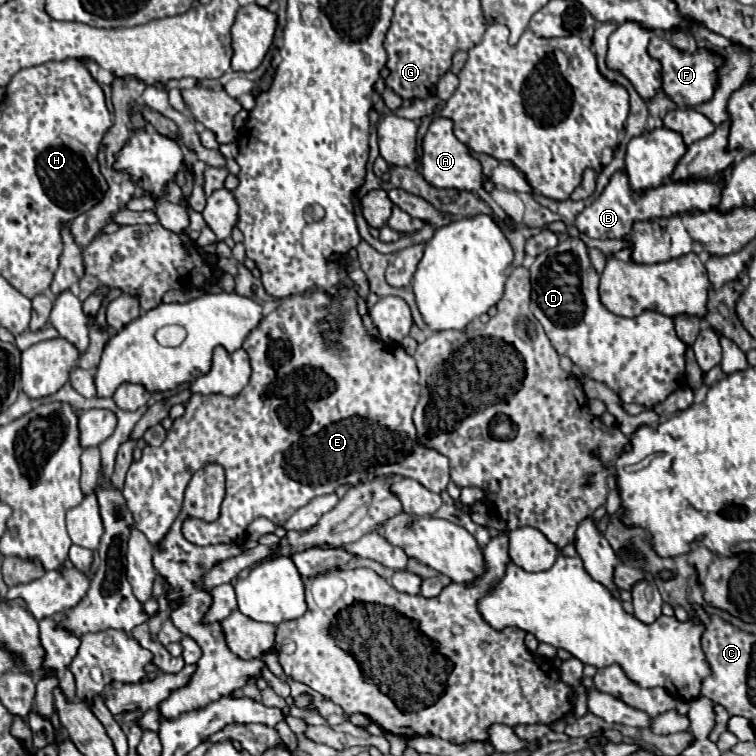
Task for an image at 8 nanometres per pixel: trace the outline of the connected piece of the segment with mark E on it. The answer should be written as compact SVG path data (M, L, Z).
M352 281L340 283L336 289L342 313L336 343L328 339L332 323L326 317L332 311L332 297L326 291L310 291L308 301L302 297L288 297L282 299L278 307L267 304L274 301L266 302L263 305L264 319L242 345L252 363L250 383L236 397L194 393L184 405L184 415L174 419L164 443L160 447L146 445L140 461L130 465L122 495L136 527L148 537L150 543L160 543L160 539L168 533L170 525L180 513L184 489L190 477L208 463L218 463L224 467L226 493L220 517L216 521L188 521L188 541L194 545L244 541L246 527L256 517L266 517L276 525L284 525L296 509L304 507L314 497L334 493L338 485L356 485L356 469L360 481L372 481L380 475L400 475L422 483L432 493L442 493L446 489L450 481L448 459L438 451L418 447L416 441L412 411L420 397L420 385L414 357L410 357L402 345L380 343L380 339L366 333L362 317L356 309L358 291Z

